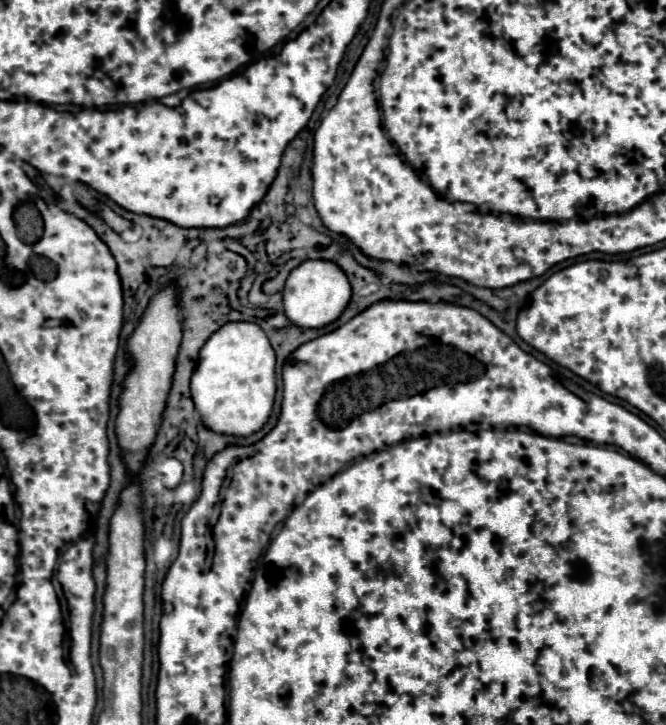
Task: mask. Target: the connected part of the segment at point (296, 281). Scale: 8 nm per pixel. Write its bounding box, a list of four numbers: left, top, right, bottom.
[284,260,352,328]

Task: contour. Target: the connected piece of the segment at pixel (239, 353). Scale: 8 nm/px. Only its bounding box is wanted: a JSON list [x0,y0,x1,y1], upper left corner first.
[192,322,276,436]

